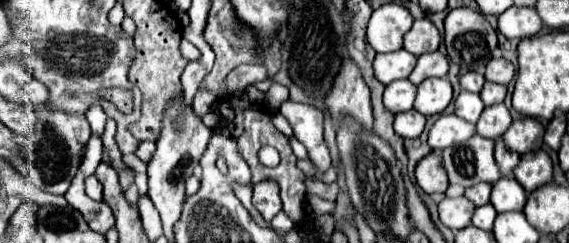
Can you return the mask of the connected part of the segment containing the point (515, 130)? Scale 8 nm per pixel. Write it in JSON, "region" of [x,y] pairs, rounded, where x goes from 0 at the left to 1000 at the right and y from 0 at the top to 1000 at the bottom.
{"region":[[[919,481],[919,490],[898,506],[898,523],[884,556],[884,580],[898,621],[919,638],[919,630],[930,630],[930,621],[951,605],[954,547],[958,547],[958,531],[944,490]]]}

